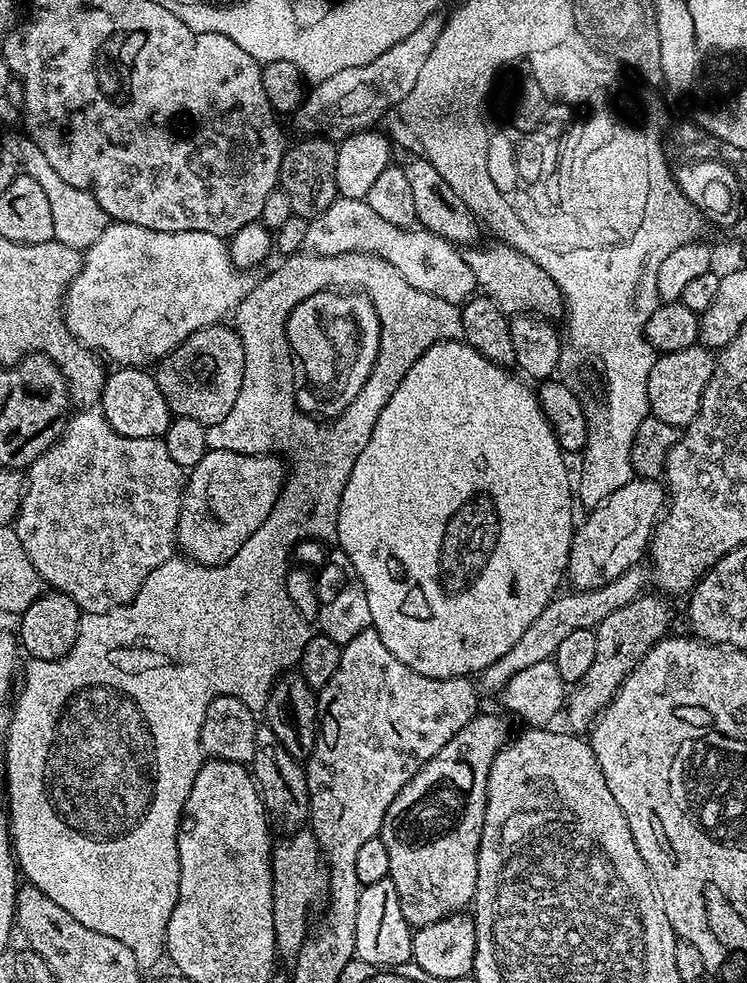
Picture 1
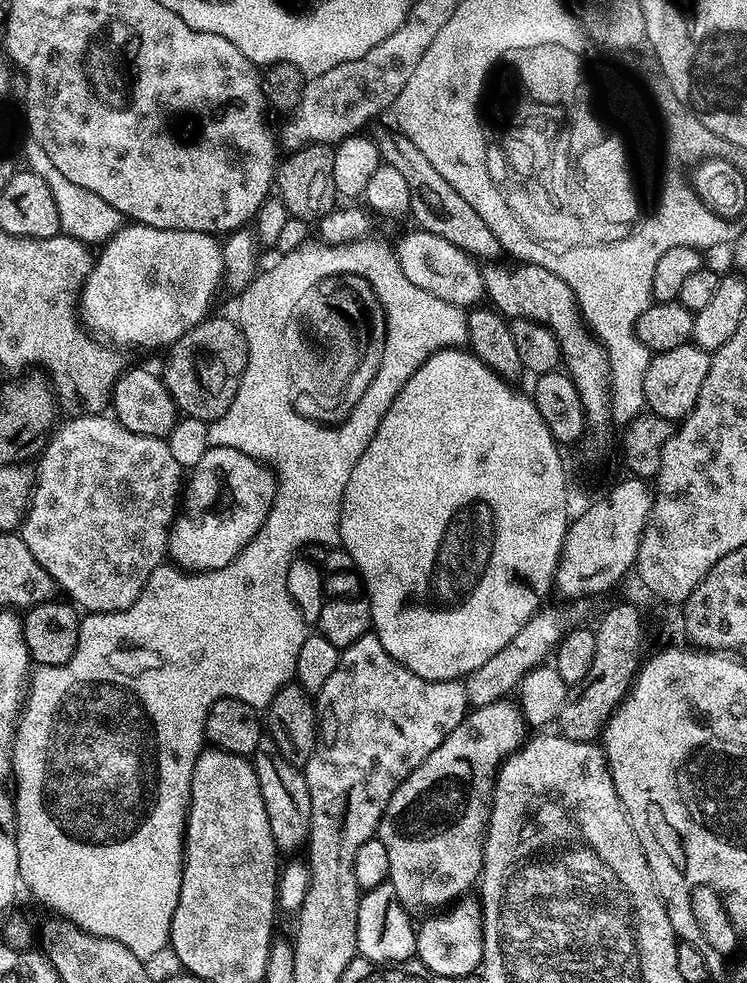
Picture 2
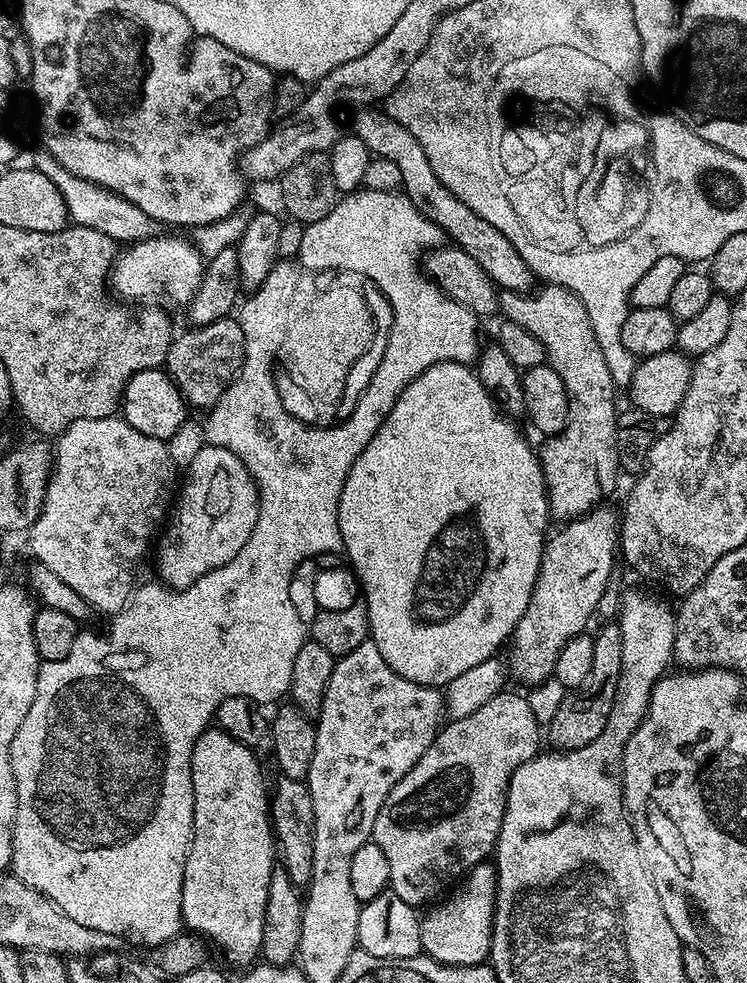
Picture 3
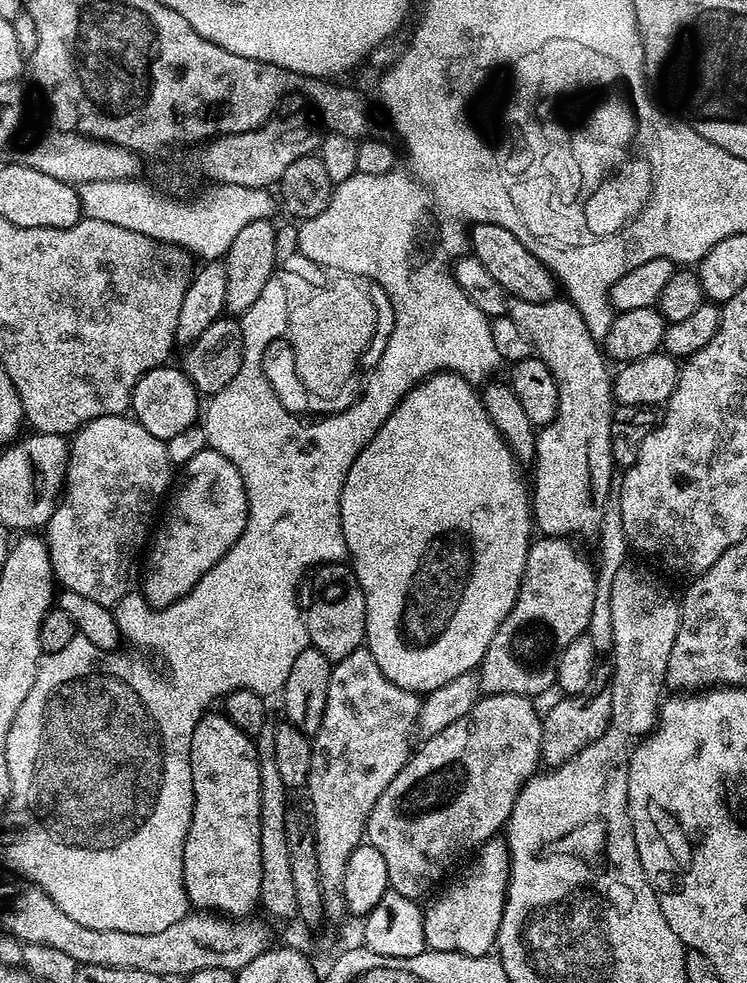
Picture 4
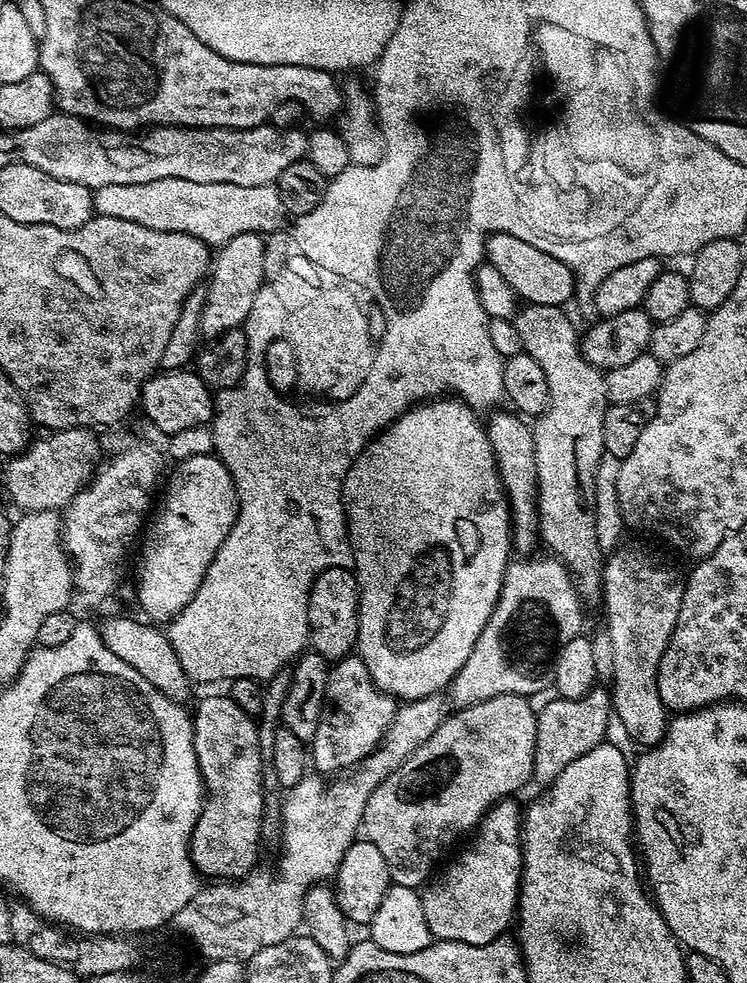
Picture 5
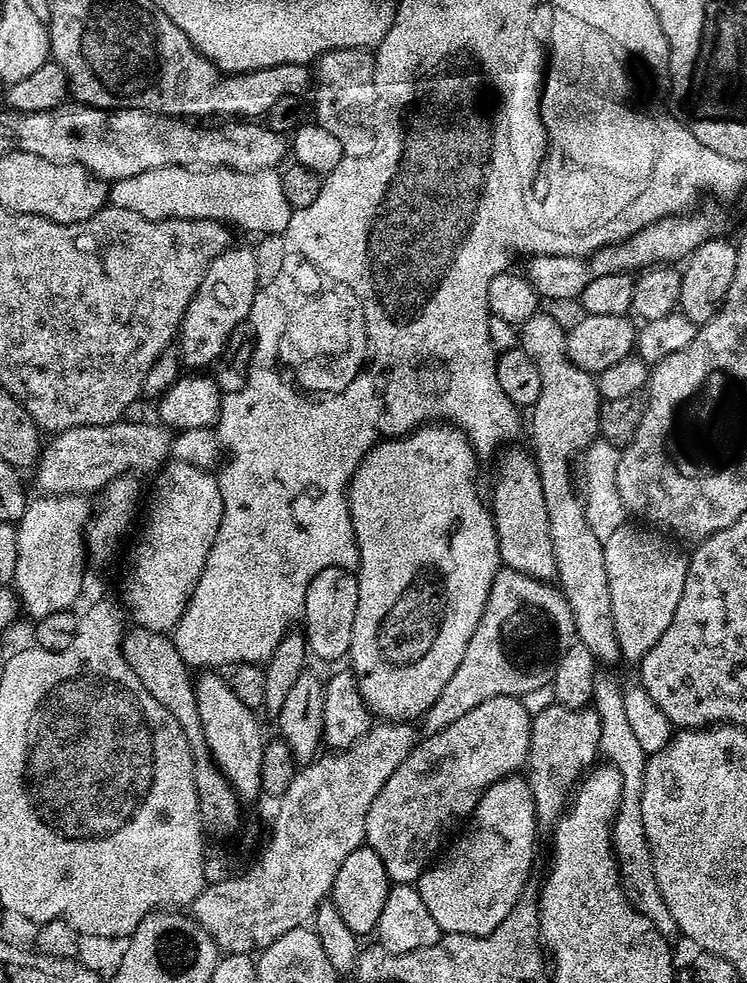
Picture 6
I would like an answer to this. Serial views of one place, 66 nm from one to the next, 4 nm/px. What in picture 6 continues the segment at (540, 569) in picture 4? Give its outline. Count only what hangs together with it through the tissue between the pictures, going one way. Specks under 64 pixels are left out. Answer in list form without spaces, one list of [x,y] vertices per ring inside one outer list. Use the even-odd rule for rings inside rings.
[[[501,567],[490,586],[490,598],[486,598],[486,610],[478,622],[478,630],[470,634],[466,654],[462,654],[462,662],[458,662],[458,670],[454,670],[450,682],[442,686],[442,694],[438,694],[434,706],[430,706],[430,710],[422,717],[423,735],[433,736],[446,730],[450,722],[458,722],[462,714],[474,710],[474,706],[482,706],[482,702],[490,698],[499,696],[521,698],[528,691],[551,685],[554,670],[558,666],[558,658],[575,640],[574,614],[563,592],[555,583],[535,580],[513,568]]]

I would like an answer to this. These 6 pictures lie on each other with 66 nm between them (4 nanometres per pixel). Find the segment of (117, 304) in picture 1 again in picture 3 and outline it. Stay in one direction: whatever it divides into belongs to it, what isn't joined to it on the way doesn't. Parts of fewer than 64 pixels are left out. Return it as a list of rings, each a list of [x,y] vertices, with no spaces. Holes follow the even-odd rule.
[[[157,234],[146,240],[138,240],[127,245],[119,253],[110,273],[110,288],[128,300],[140,302],[163,302],[187,306],[194,298],[204,277],[205,257],[200,255],[191,239],[180,236]]]

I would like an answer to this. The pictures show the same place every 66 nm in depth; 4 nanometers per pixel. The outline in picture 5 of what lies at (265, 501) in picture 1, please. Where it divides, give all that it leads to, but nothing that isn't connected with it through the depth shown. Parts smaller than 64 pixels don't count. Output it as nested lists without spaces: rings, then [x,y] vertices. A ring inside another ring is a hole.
[[[191,456],[179,461],[175,467],[168,485],[167,480],[163,485],[158,507],[147,521],[146,531],[139,545],[140,569],[136,572],[136,600],[145,612],[143,615],[152,622],[171,622],[187,606],[190,598],[198,594],[198,586],[202,586],[202,578],[206,578],[206,570],[210,570],[210,562],[214,562],[218,546],[226,542],[226,534],[230,534],[234,526],[236,511],[240,505],[240,499],[236,497],[234,478],[230,478],[230,470],[220,461],[219,456]]]

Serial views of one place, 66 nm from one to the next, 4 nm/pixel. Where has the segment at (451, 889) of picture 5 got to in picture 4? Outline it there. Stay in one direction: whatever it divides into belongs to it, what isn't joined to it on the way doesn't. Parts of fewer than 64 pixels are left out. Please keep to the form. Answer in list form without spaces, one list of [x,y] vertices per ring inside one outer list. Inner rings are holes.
[[[500,838],[487,840],[476,849],[471,860],[472,865],[449,888],[441,887],[435,893],[436,901],[424,912],[424,942],[433,952],[486,956],[496,948],[510,878],[507,843]]]

